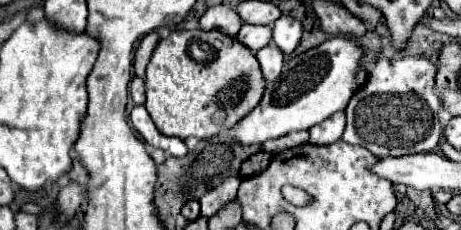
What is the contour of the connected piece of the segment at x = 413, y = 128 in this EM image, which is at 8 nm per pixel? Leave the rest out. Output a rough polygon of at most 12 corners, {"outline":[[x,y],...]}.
{"outline":[[378,59],[342,139],[378,157],[438,147],[436,65]]}

